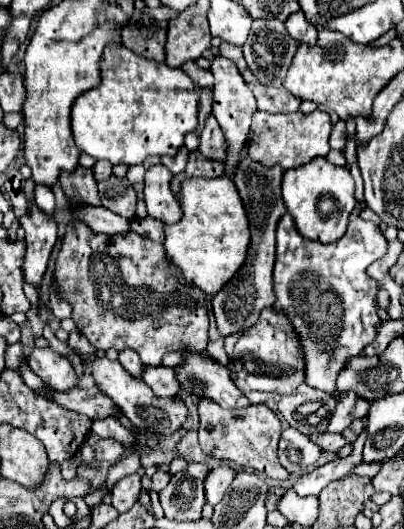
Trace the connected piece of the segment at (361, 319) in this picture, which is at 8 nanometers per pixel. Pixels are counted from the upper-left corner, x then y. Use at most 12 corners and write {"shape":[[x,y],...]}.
{"shape":[[355,213],[333,245],[277,223],[277,301],[305,383],[335,399],[339,371],[377,337],[365,271],[387,251]]}

